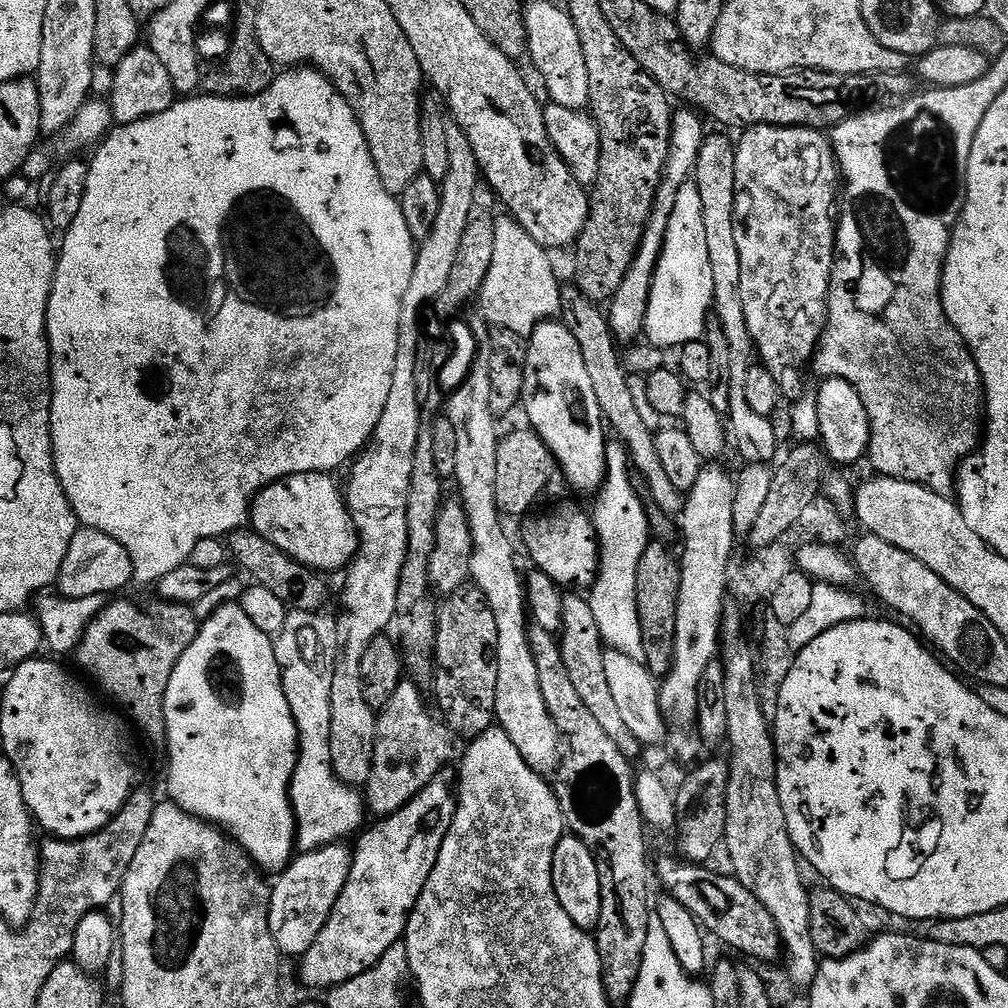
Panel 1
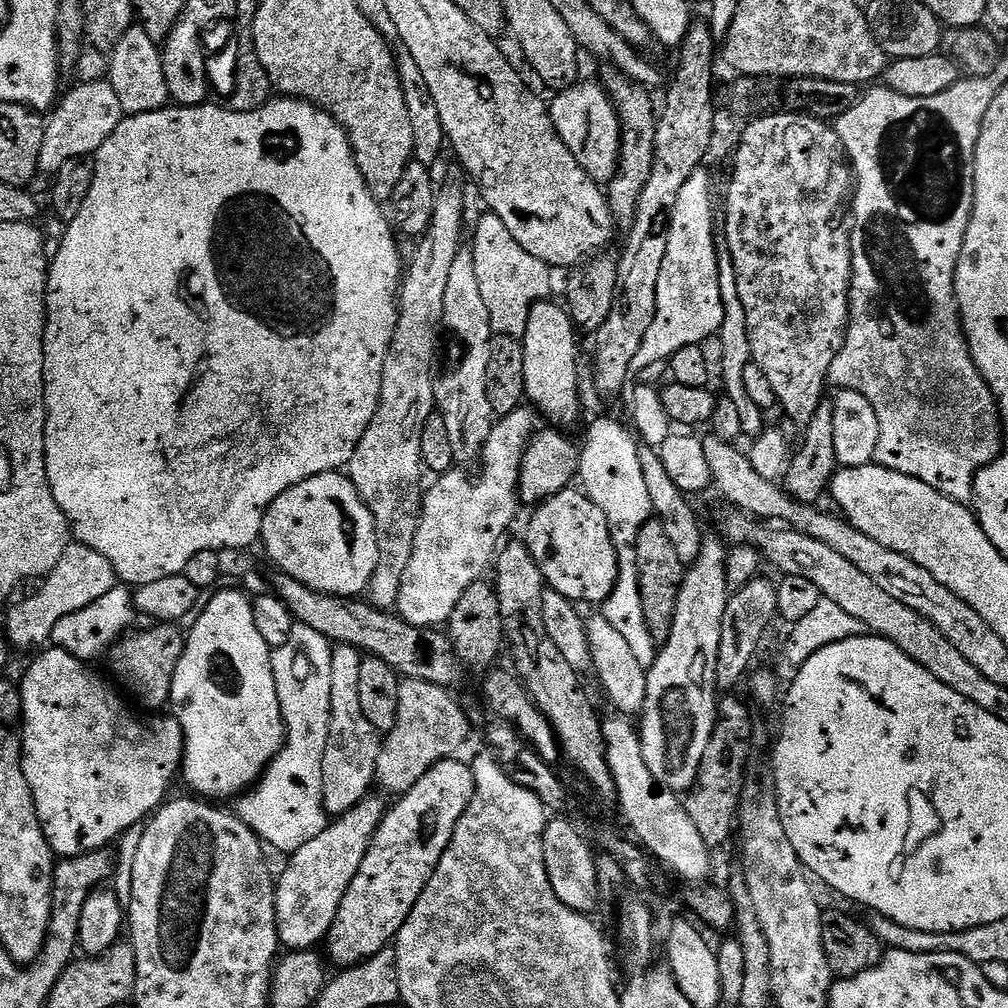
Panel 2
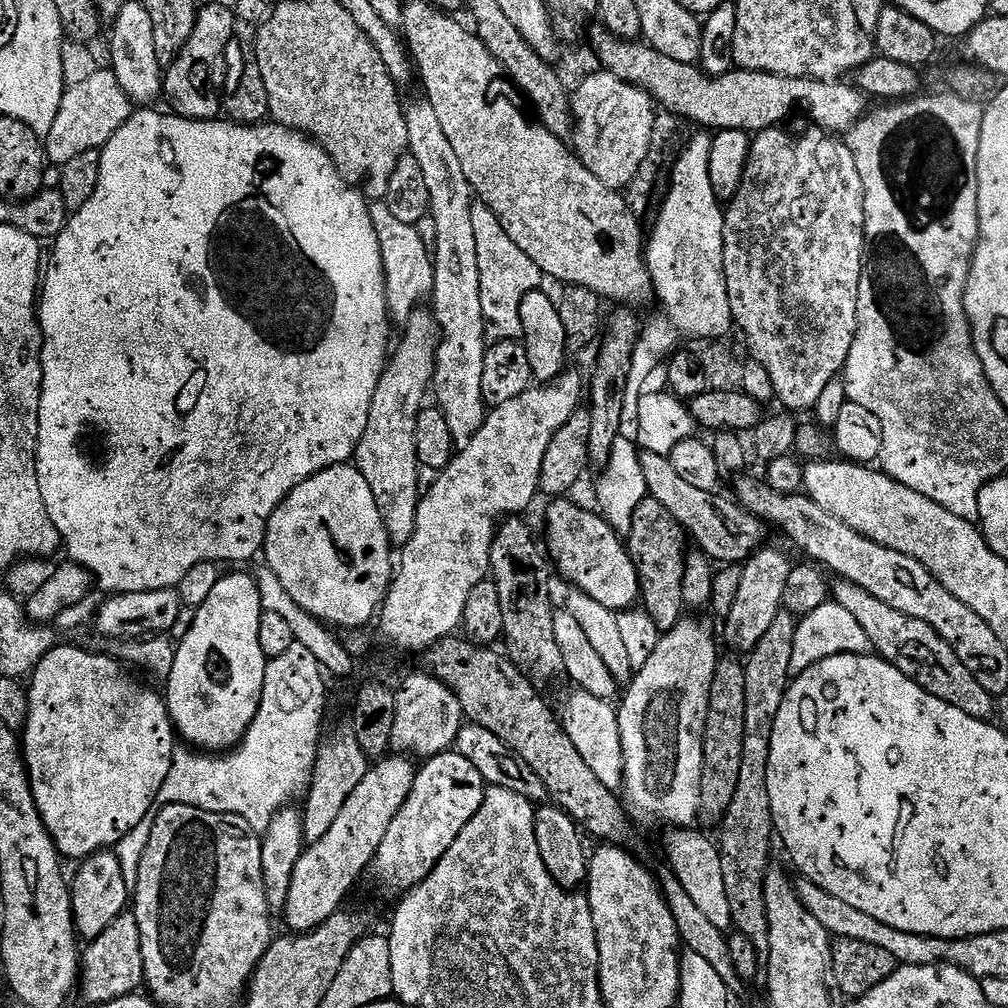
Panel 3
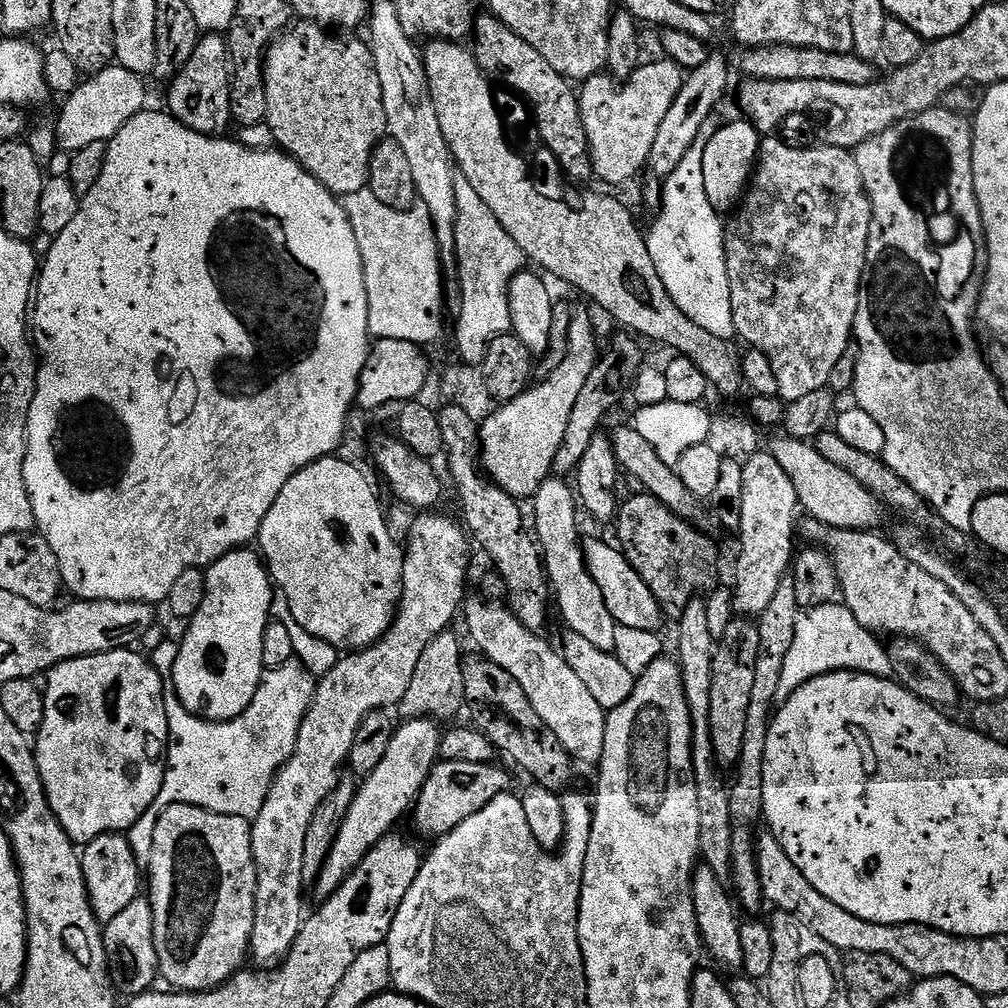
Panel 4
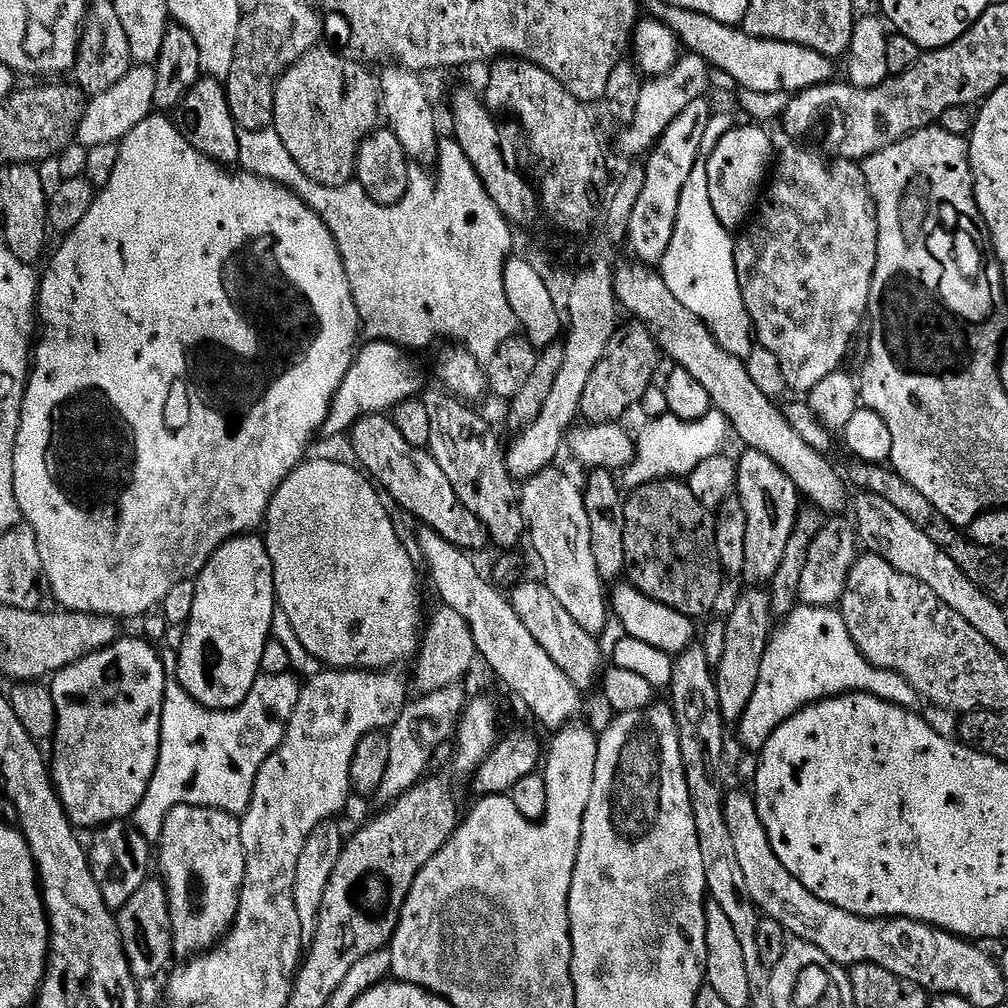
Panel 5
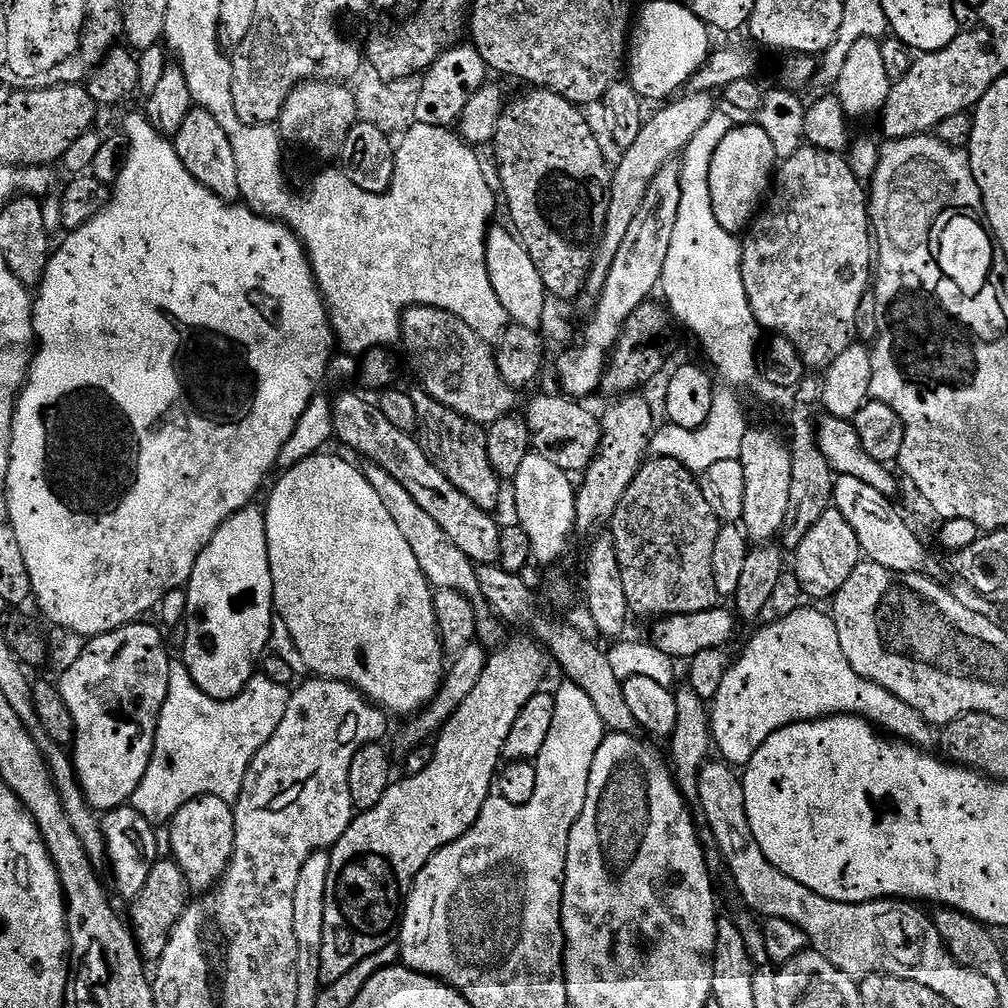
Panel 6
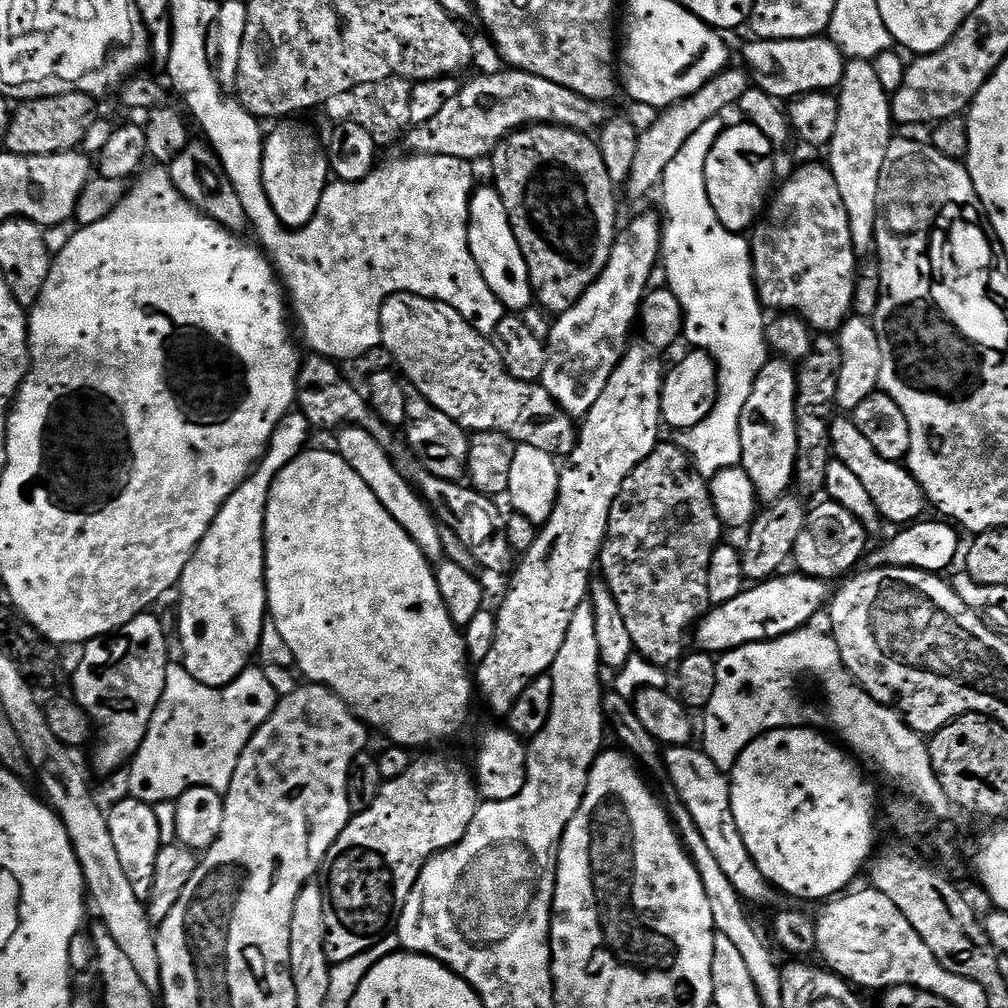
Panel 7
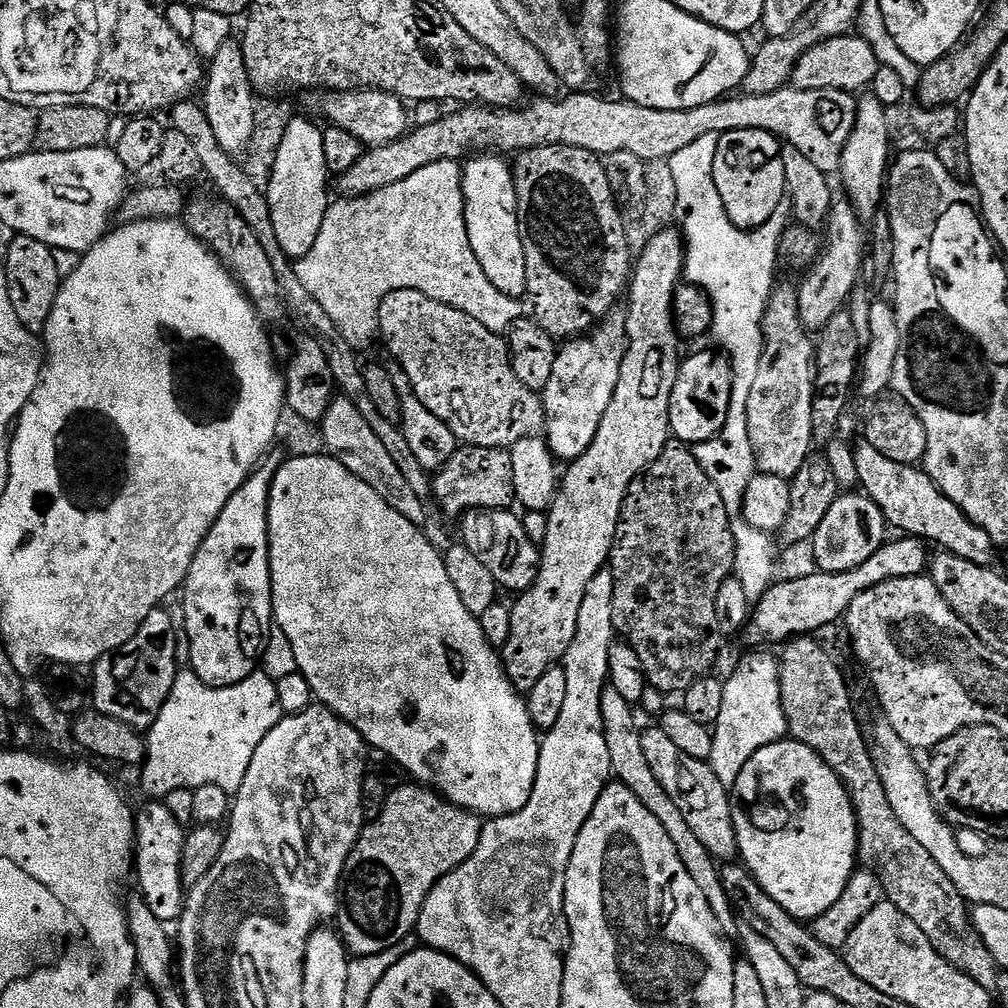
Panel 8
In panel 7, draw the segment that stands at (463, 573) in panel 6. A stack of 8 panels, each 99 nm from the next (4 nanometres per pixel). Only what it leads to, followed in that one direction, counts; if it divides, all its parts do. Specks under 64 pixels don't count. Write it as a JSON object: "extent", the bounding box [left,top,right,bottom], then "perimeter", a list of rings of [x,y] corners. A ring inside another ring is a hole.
{"extent":[335,426,445,562],"perimeter":[[[344,426],[336,434],[335,451],[339,452],[340,457],[351,466],[354,474],[358,474],[358,478],[362,478],[362,482],[366,482],[366,486],[370,486],[370,490],[374,490],[378,502],[382,502],[382,506],[386,506],[389,514],[414,538],[414,542],[430,562],[443,561],[445,553],[440,537],[441,525],[438,523],[438,516],[429,507],[427,500],[398,471],[392,455],[365,428]]]}

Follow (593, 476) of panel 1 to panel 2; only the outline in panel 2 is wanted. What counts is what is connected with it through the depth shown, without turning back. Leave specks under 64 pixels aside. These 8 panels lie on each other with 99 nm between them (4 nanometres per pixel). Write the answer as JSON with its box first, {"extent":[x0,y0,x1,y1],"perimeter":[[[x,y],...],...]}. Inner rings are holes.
{"extent":[523,302,580,426],"perimeter":[[[553,302],[535,304],[528,315],[528,325],[523,338],[526,354],[527,399],[536,403],[535,411],[545,416],[552,426],[572,424],[580,416],[580,372],[576,369],[576,325],[567,311]]]}

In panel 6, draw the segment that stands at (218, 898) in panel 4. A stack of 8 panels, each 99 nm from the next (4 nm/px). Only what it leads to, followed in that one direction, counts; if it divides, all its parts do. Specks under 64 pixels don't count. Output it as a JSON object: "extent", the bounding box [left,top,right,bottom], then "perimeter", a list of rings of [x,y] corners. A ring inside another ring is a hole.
{"extent":[168,796,236,894],"perimeter":[[[200,796],[186,802],[186,806],[172,815],[168,830],[168,840],[172,843],[171,859],[182,870],[189,889],[193,893],[204,894],[215,888],[232,860],[236,837],[236,813],[233,805],[217,796]]]}

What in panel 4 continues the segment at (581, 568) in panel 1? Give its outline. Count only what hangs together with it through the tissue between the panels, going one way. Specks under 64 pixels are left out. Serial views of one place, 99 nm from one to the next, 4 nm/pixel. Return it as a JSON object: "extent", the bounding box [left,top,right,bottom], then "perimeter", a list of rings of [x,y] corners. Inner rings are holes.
{"extent":[583,539,662,633],"perimeter":[[[588,539],[583,541],[583,545],[584,560],[588,564],[588,569],[598,590],[602,590],[606,610],[610,610],[617,625],[630,630],[659,633],[661,631],[660,616],[662,617],[660,604],[654,598],[654,594],[650,594],[650,586],[646,586],[646,582],[642,582],[642,578],[638,578],[634,566],[630,566],[630,562],[619,547],[615,543],[607,544],[604,540]]]}

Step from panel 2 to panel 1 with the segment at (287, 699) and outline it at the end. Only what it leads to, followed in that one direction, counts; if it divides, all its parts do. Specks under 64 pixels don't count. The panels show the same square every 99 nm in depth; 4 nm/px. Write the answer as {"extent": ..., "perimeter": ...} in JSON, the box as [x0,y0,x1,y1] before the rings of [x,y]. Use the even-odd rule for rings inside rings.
{"extent":[274,611,366,853],"perimeter":[[[293,611],[286,626],[274,640],[278,666],[284,675],[286,698],[300,731],[300,758],[292,775],[290,799],[292,811],[296,813],[296,847],[301,853],[318,851],[329,844],[340,844],[344,840],[343,836],[355,837],[361,831],[360,823],[364,820],[364,812],[366,816],[365,797],[361,793],[359,796],[356,793],[359,791],[353,785],[341,782],[332,771],[330,690],[332,674],[339,659],[340,630],[337,621],[335,624],[330,617],[324,615],[320,612]]]}

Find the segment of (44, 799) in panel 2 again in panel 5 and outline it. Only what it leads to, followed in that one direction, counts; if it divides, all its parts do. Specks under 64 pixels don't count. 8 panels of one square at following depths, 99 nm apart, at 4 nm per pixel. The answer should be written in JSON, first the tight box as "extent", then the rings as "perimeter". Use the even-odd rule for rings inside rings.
{"extent":[50,638,166,830],"perimeter":[[[124,638],[66,666],[51,677],[57,726],[50,744],[50,771],[64,813],[77,829],[95,830],[116,820],[127,821],[135,813],[142,798],[146,798],[148,783],[160,757],[162,706],[166,686],[161,653],[144,640]]]}

